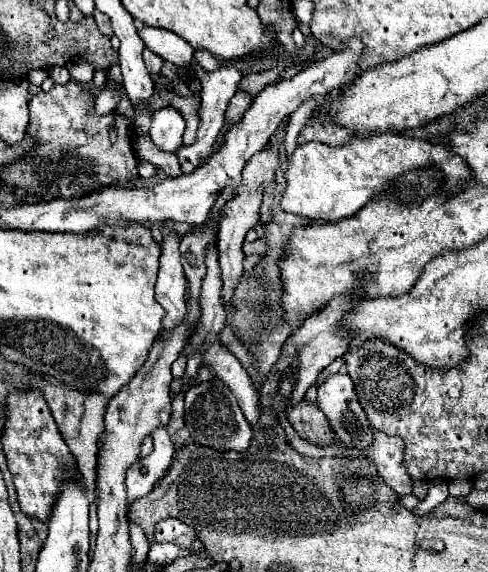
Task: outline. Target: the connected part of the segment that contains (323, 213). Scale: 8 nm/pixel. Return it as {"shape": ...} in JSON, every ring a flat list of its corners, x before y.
{"shape":[[373,134,367,138,353,138,345,146,329,146,323,142,307,142,287,158,285,180,287,186,281,194,281,208,285,212,309,218,339,222,353,216,369,202,369,198,383,194,401,172,437,166,443,170,443,192,457,192,465,180,469,180,469,168,461,156,449,148,431,144,427,140,405,134]]}

